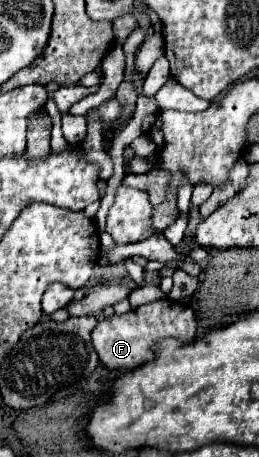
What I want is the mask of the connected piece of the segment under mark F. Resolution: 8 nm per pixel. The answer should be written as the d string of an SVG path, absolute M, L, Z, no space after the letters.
M157 300L145 306L139 306L123 316L111 316L101 320L95 330L93 330L93 346L95 352L99 354L99 360L109 368L109 370L135 370L147 362L153 360L155 356L155 344L165 340L165 338L177 338L185 344L189 344L195 338L195 314L189 306L173 302L173 300Z

